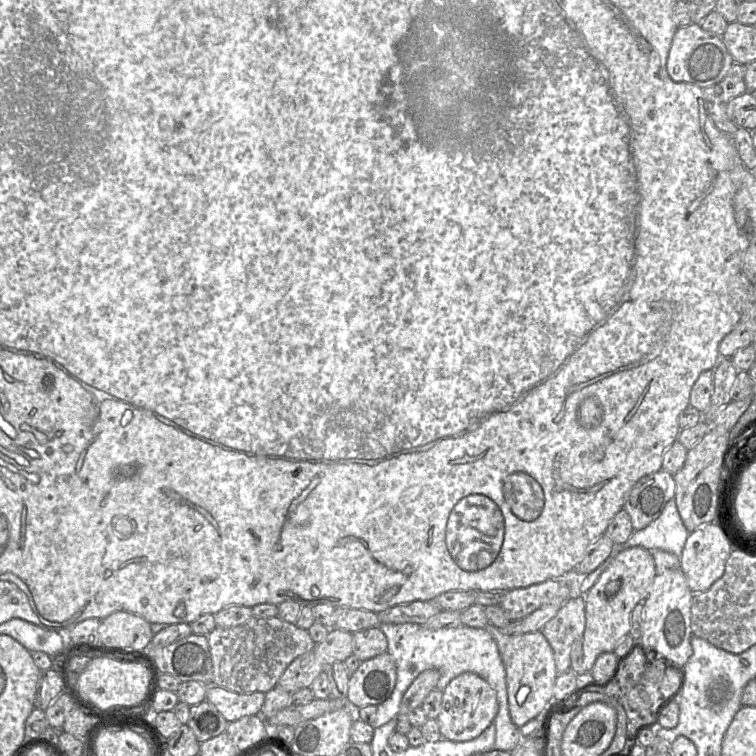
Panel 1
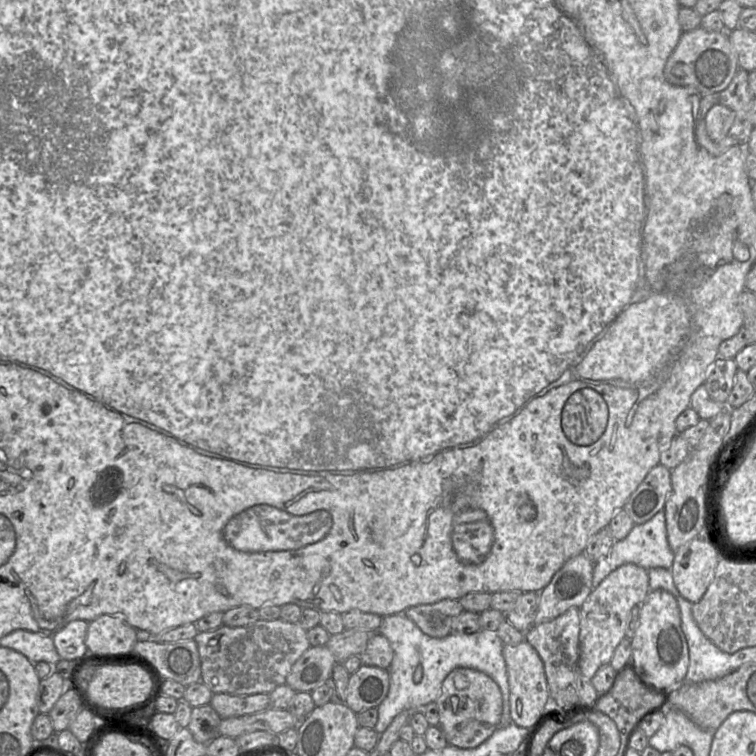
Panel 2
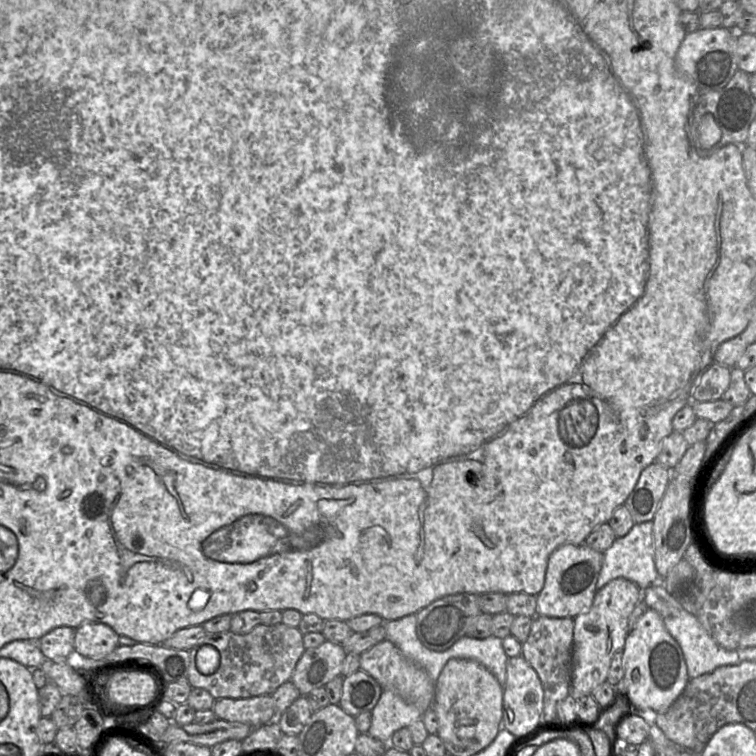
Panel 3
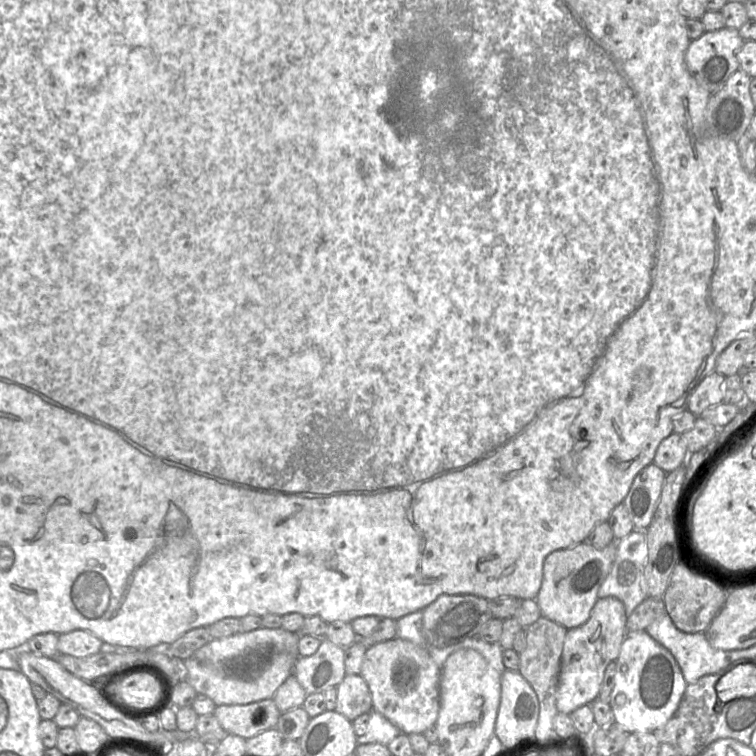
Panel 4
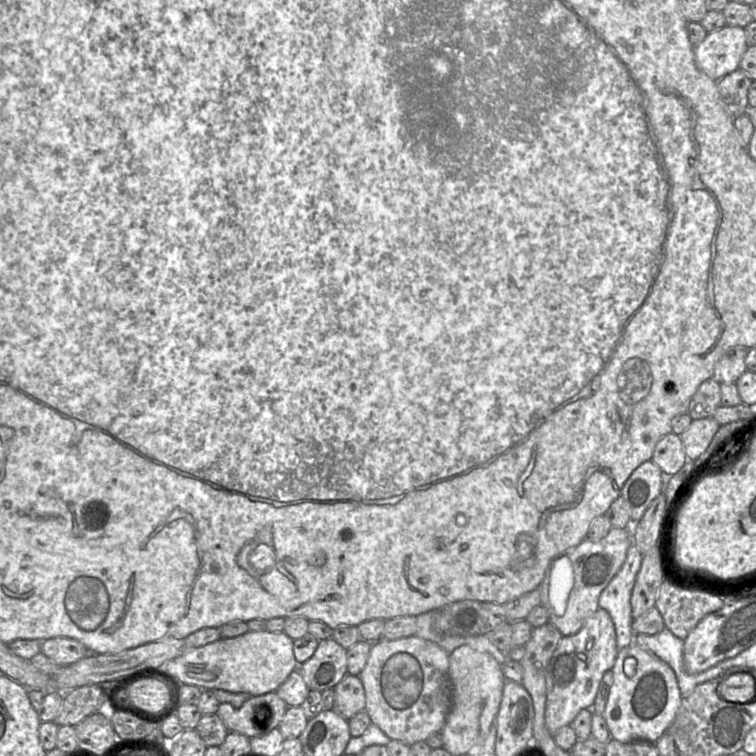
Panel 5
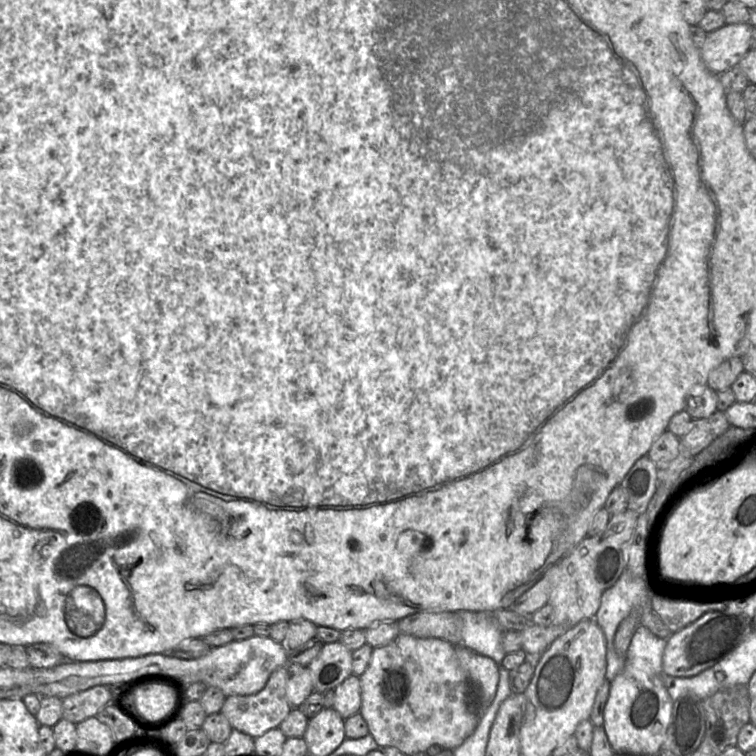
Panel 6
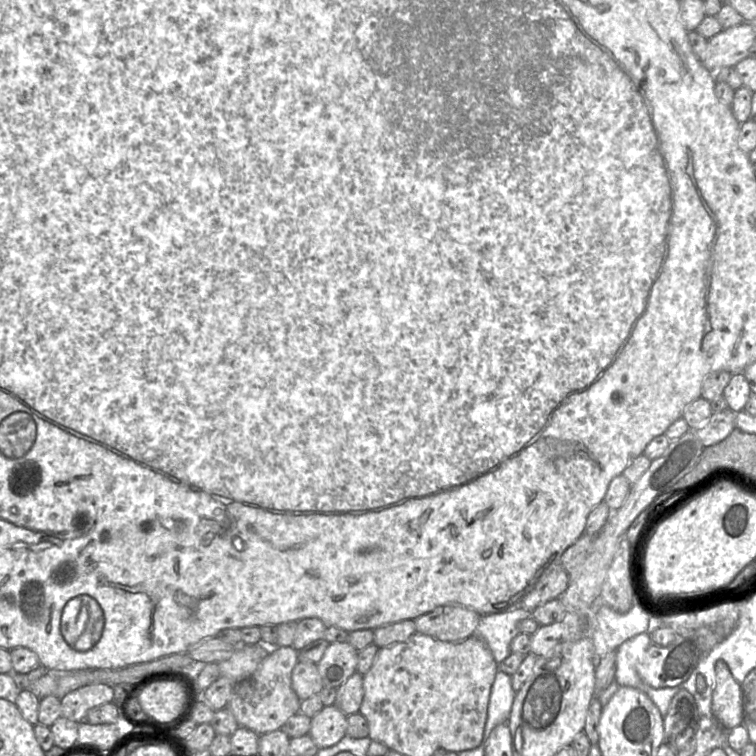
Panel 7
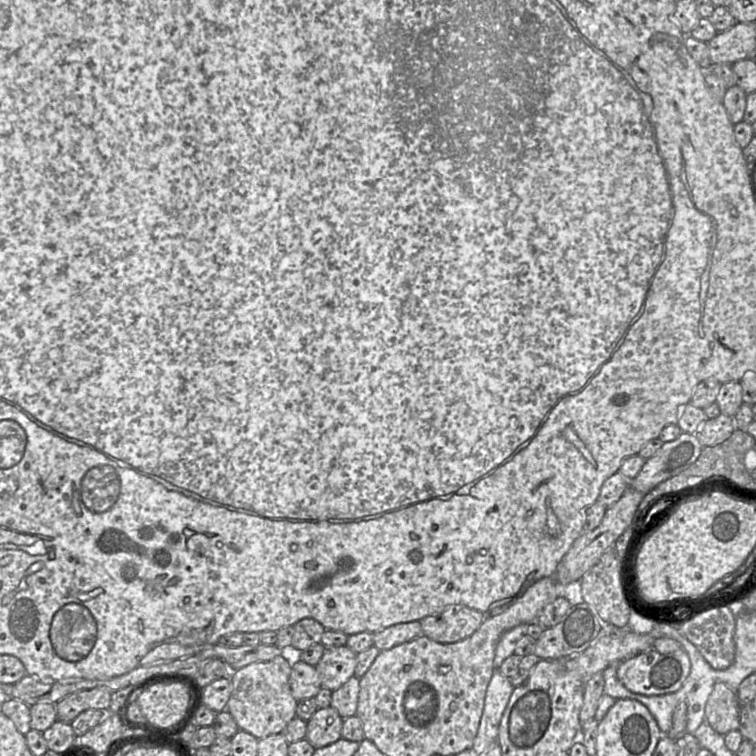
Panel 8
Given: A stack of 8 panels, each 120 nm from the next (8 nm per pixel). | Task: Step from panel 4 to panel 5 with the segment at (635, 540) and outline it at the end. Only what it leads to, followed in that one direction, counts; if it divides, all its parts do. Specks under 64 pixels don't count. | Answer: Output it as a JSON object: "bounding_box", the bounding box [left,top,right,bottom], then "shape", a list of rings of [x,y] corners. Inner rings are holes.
{"bounding_box":[598,544,642,650],"shape":[[[632,544],[622,567],[601,592],[598,600],[599,608],[606,610],[611,616],[618,650],[634,643],[630,599],[642,556]]]}

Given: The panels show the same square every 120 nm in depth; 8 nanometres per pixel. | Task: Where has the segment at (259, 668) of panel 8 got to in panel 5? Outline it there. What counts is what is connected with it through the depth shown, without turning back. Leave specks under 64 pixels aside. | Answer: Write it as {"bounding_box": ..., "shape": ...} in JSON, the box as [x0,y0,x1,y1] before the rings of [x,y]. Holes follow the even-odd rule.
{"bounding_box":[216,691,288,738],"shape":[[[276,691],[252,696],[240,707],[220,703],[216,714],[229,732],[236,732],[253,738],[268,734],[278,728],[288,708]]]}

